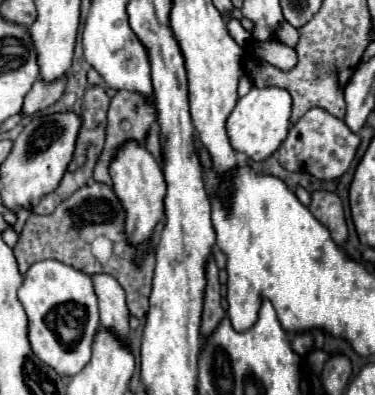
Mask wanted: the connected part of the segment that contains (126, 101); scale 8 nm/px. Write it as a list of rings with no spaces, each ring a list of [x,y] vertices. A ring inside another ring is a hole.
[[[117,92],[109,104],[109,112],[107,112],[107,134],[105,134],[105,146],[103,146],[103,152],[99,154],[99,160],[95,164],[95,170],[93,170],[93,178],[101,184],[107,184],[111,186],[111,176],[109,176],[109,164],[111,160],[115,158],[117,154],[117,146],[123,146],[125,142],[129,140],[135,140],[135,142],[141,142],[145,140],[149,128],[153,126],[153,122],[157,120],[155,116],[155,108],[149,106],[139,94],[133,94],[133,92]]]

